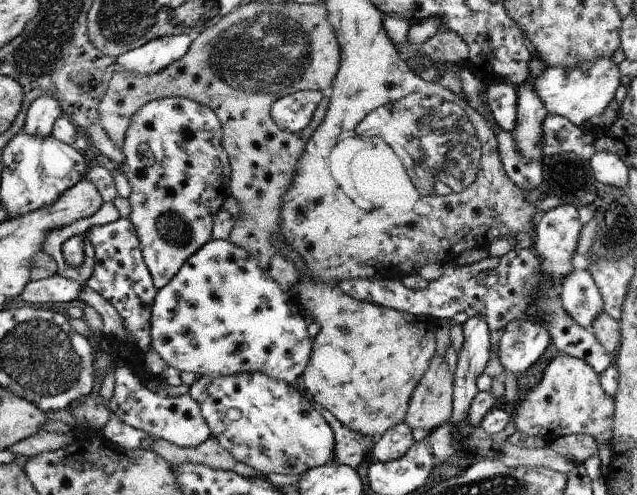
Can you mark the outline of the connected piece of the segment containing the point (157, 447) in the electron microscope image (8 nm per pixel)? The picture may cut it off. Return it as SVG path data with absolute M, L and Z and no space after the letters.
M213 436L196 447L180 447L172 442L156 438L152 442L151 450L160 454L172 467L200 464L200 466L208 466L216 470L233 471L237 462Z

